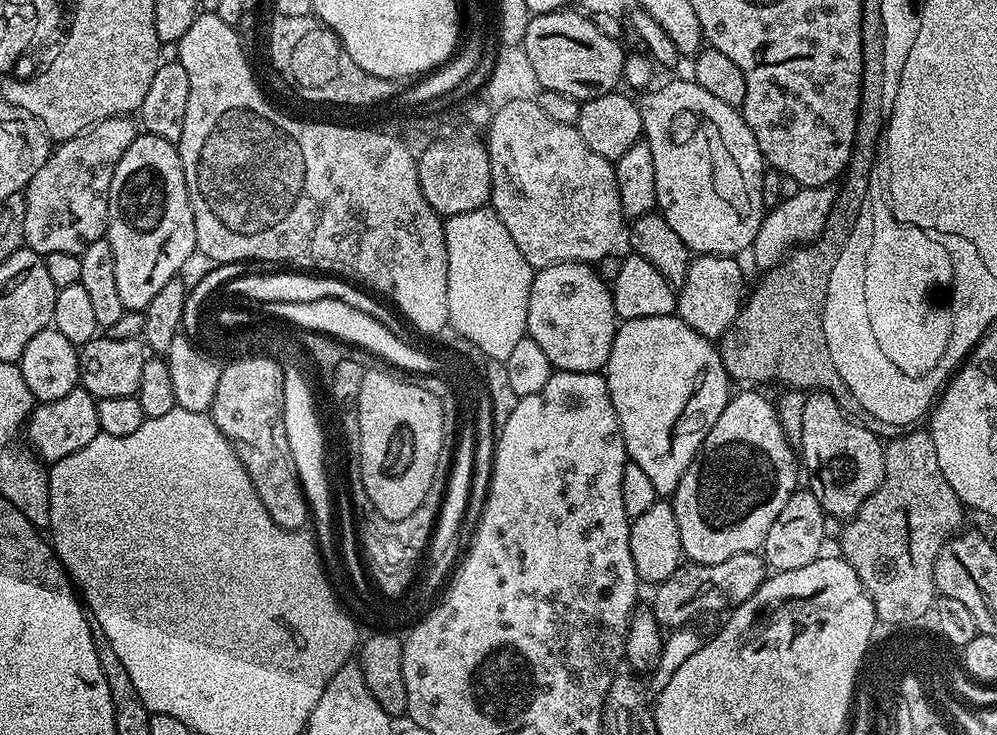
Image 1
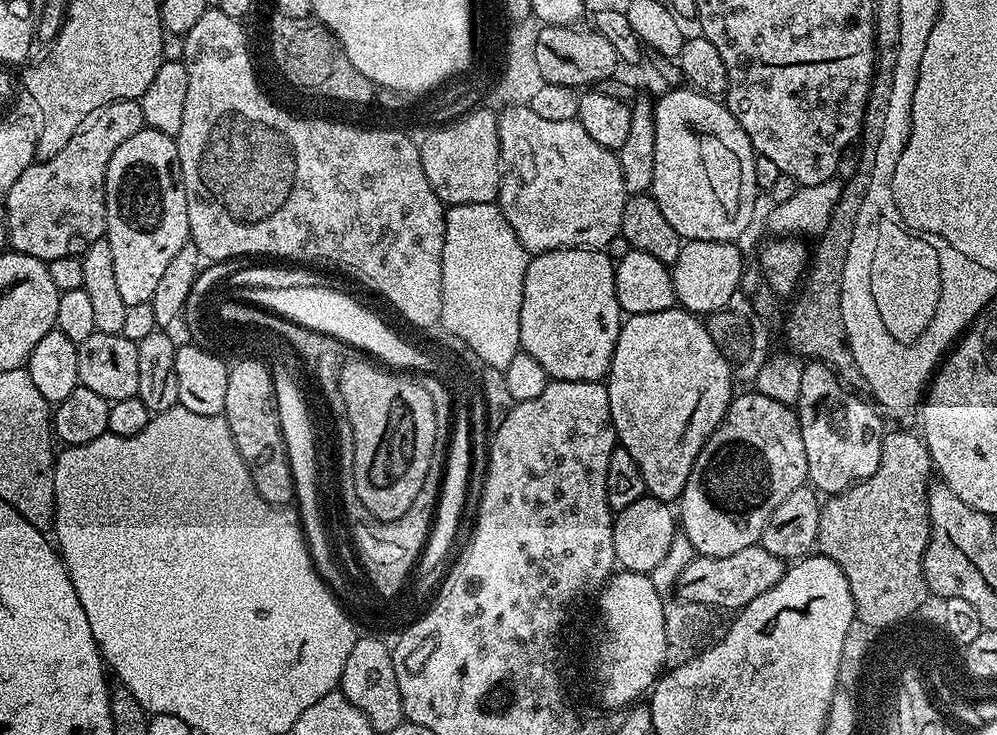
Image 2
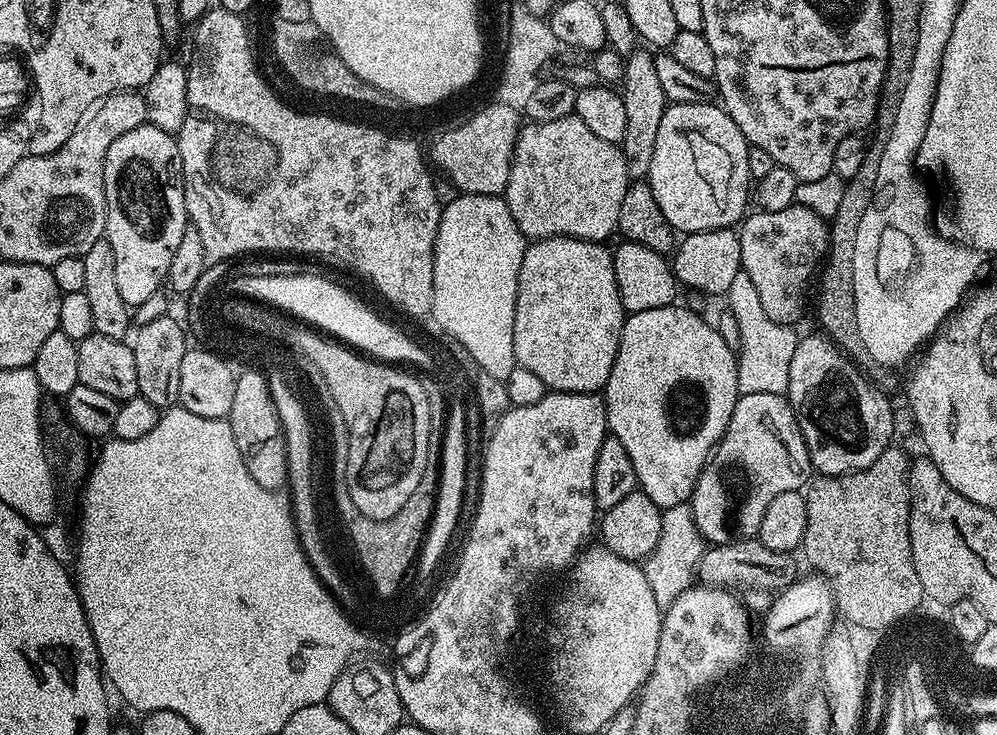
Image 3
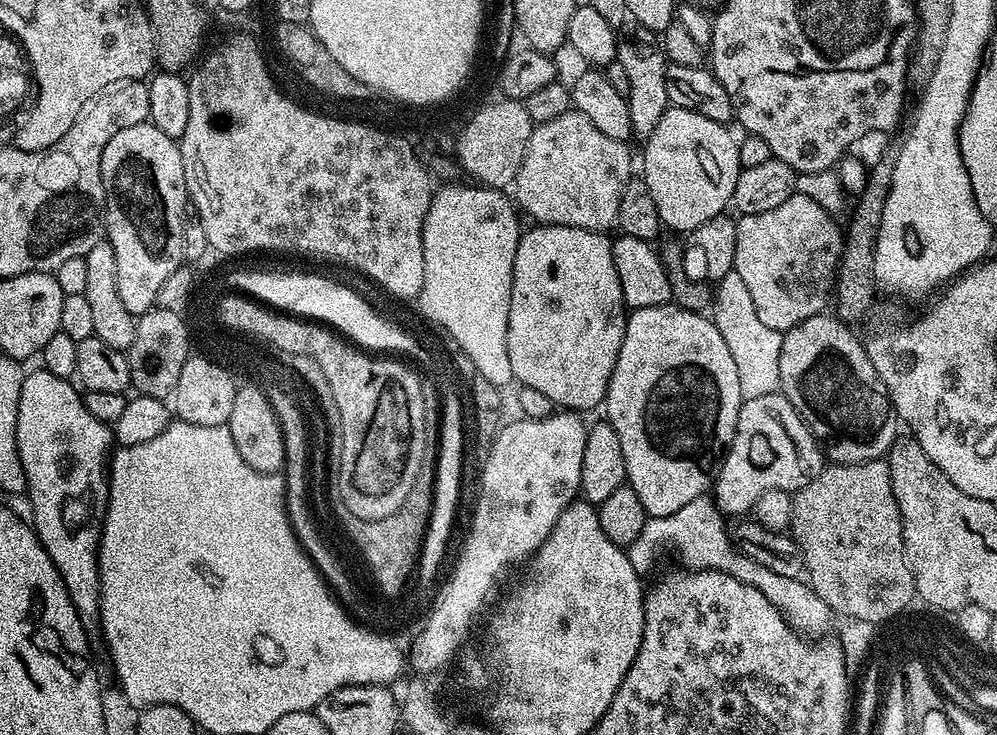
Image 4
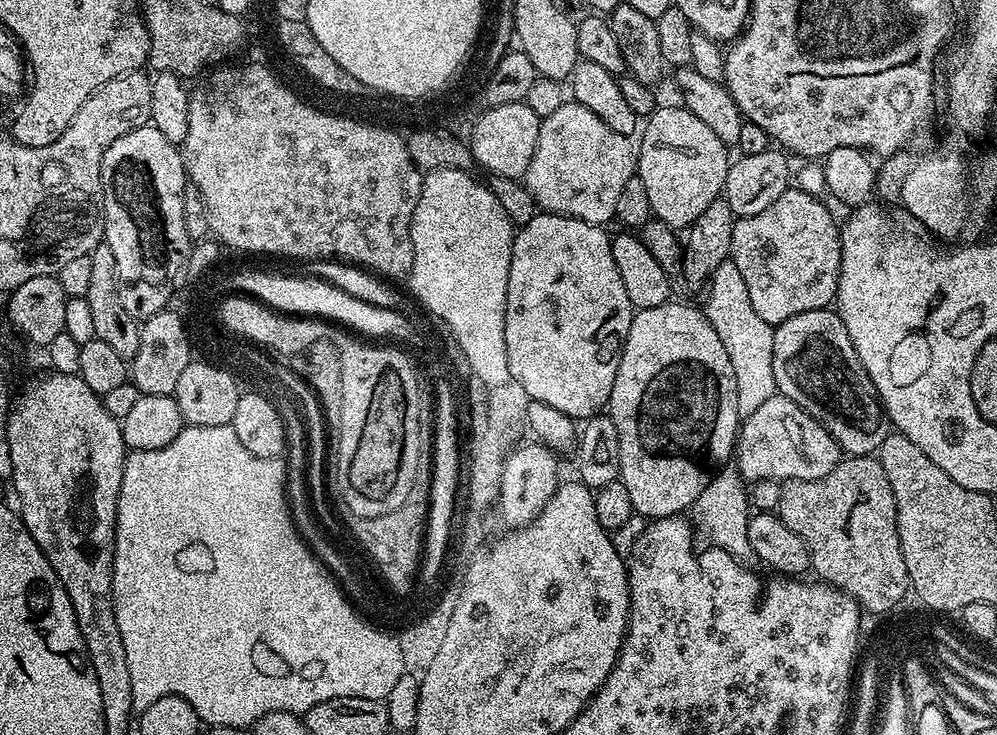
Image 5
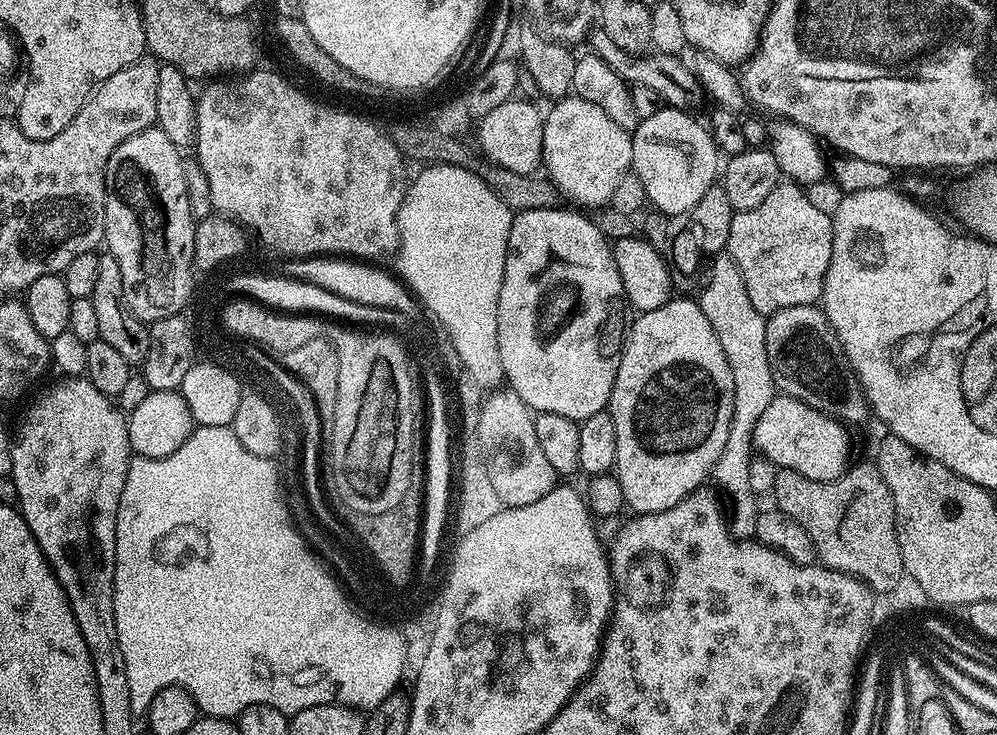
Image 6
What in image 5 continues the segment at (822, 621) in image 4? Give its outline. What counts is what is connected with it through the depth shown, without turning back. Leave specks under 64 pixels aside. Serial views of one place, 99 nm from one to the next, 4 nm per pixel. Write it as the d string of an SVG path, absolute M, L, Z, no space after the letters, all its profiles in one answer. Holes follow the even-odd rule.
M724 466L713 475L711 482L704 486L702 494L692 503L690 520L697 537L705 536L713 548L728 552L739 564L745 566L753 563L748 537L748 517L750 515L750 492L735 467Z

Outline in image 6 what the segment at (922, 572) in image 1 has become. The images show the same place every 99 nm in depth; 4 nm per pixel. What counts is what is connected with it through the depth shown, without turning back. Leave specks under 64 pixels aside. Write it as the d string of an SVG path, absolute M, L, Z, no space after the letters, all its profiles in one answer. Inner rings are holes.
M853 463L836 480L815 480L781 468L770 496L776 499L775 507L790 514L814 538L817 561L825 568L858 577L876 594L894 588L906 576L898 546L894 502L875 463Z

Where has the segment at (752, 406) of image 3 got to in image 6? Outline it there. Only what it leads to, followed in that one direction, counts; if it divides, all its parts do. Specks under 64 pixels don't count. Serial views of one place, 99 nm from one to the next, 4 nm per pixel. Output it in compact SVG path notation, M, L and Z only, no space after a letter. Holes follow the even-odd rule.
M777 394L770 402L770 406L766 406L762 418L758 418L758 426L754 430L754 444L759 455L772 460L777 469L789 468L806 478L814 478L815 480L836 480L843 476L850 467L848 455L852 452L852 440L848 437L848 432L849 429L839 420L814 410L814 406L793 396Z

